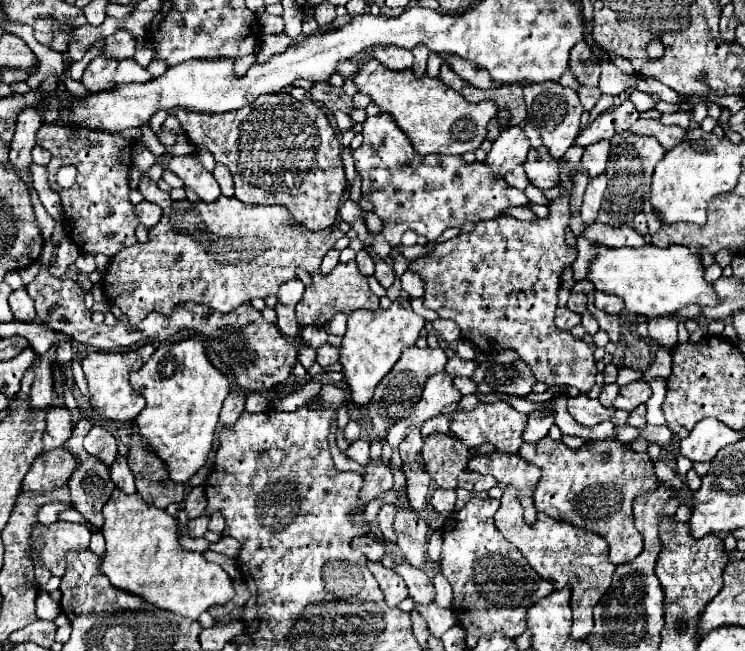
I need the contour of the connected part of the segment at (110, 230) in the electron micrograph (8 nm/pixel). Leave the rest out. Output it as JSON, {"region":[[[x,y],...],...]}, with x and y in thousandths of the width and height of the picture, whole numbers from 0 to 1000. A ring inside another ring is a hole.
{"region":[[[58,192],[50,204],[50,223],[68,235],[66,266],[77,266],[85,253],[103,260],[101,287],[77,290],[85,312],[85,349],[90,364],[106,379],[106,386],[130,392],[138,389],[152,395],[157,386],[184,373],[181,352],[187,333],[173,309],[172,266],[177,250],[177,220],[162,204],[117,201],[117,198],[87,198],[74,192]]]}

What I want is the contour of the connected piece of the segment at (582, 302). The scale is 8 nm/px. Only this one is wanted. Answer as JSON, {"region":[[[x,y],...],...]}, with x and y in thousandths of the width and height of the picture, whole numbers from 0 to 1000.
{"region":[[[766,450],[761,472],[772,481],[783,481],[788,475],[788,456],[783,450]]]}

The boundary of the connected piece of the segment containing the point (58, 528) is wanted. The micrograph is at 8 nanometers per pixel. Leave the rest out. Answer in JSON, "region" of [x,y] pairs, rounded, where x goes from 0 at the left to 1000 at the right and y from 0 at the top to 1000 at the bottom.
{"region":[[[77,800],[68,810],[58,810],[58,806],[47,806],[44,810],[44,825],[58,822],[60,828],[60,840],[50,849],[52,859],[58,862],[60,871],[68,874],[71,883],[85,886],[90,865],[87,865],[87,853],[90,846],[114,846],[119,843],[119,828],[122,819],[117,810],[111,810],[109,803],[85,803]]]}

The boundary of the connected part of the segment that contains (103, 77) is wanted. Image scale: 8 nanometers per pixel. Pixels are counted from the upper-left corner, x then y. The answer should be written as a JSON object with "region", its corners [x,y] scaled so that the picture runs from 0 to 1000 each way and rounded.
{"region":[[[130,88],[119,97],[119,103],[111,112],[111,131],[119,143],[154,137],[165,127],[179,124],[200,124],[203,112],[184,100],[181,91],[149,91],[149,88]]]}

